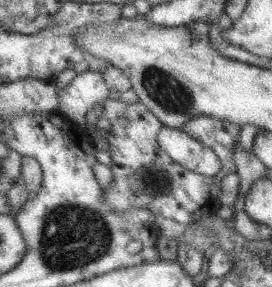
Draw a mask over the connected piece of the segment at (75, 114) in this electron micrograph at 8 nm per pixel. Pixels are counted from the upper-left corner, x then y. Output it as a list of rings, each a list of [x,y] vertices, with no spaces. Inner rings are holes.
[[[78,72],[70,84],[60,89],[61,110],[69,120],[84,126],[89,112],[109,99],[111,89],[102,72]]]

